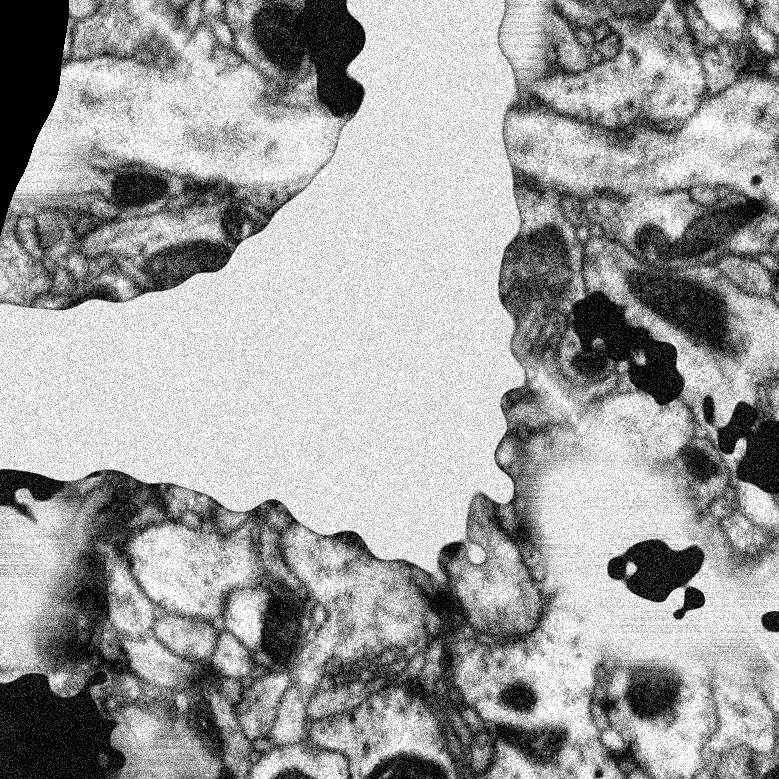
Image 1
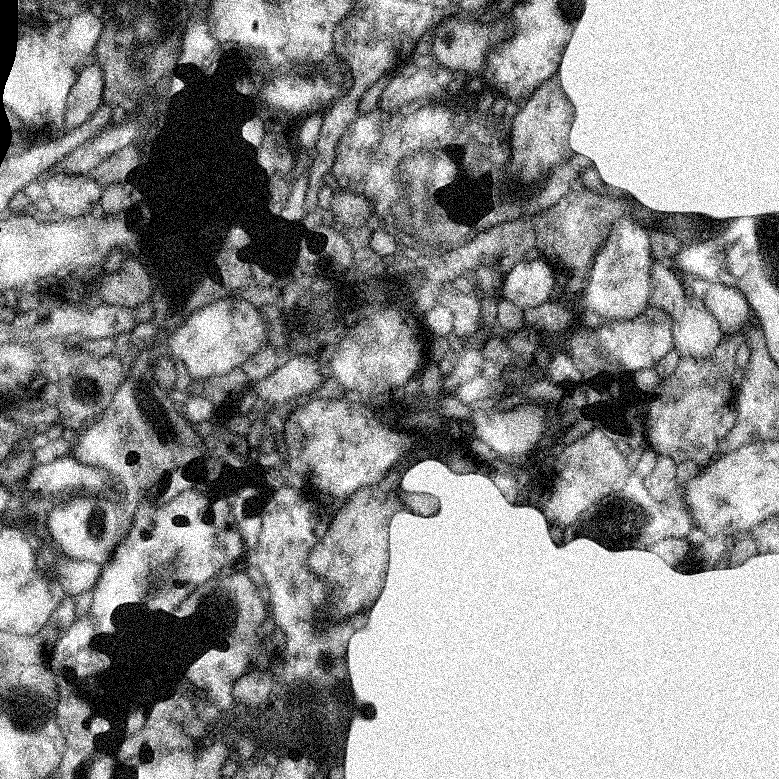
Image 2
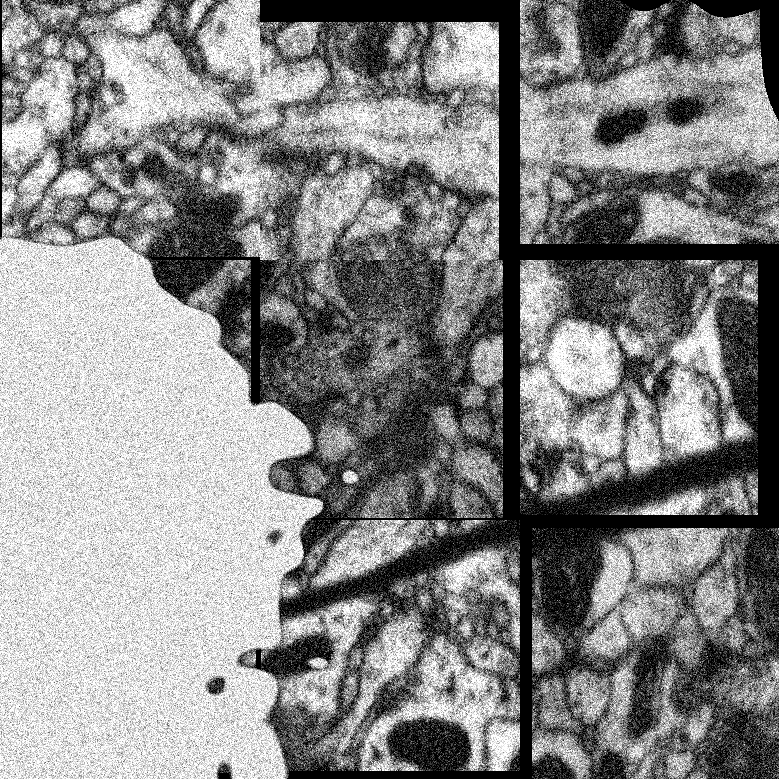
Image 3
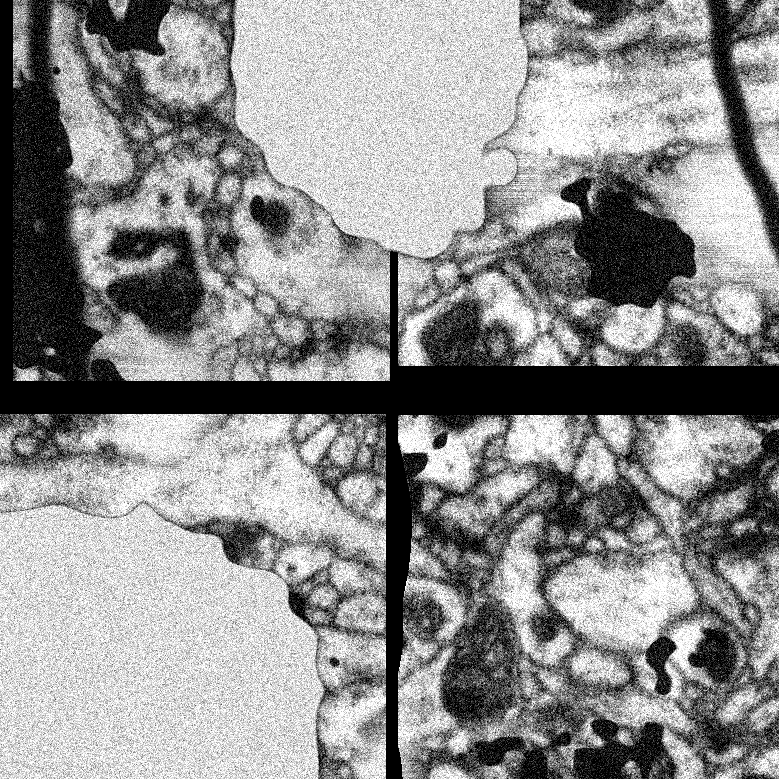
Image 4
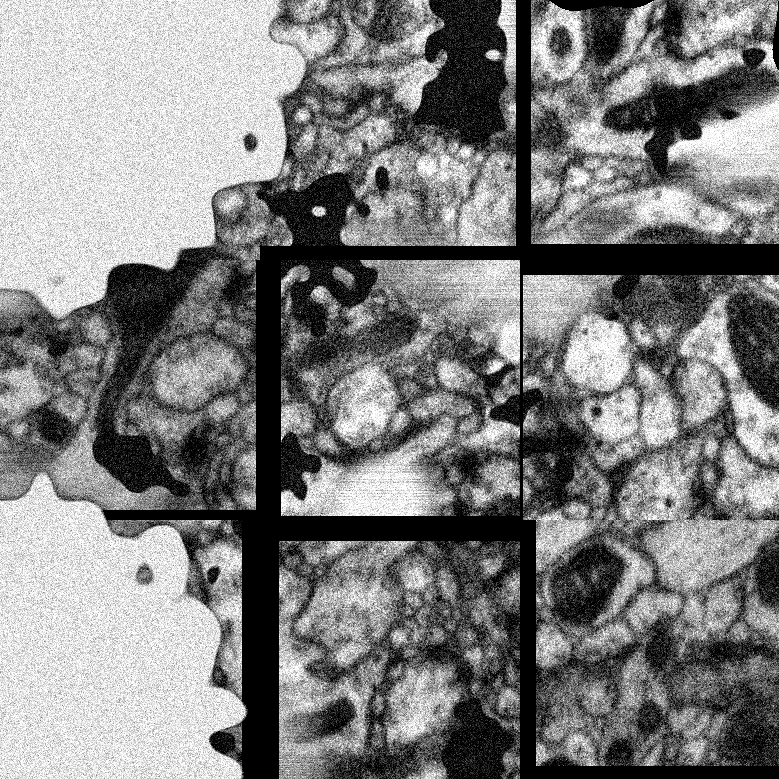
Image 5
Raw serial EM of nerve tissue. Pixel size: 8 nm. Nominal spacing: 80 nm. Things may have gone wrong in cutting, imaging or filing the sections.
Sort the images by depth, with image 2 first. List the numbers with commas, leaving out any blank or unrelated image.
2, 5, 3, 1, 4

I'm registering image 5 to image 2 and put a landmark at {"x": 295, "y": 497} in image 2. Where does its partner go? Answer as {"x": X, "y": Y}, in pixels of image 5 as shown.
{"x": 236, "y": 543}

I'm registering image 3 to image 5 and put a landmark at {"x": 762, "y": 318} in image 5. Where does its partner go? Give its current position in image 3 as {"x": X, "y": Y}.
{"x": 743, "y": 321}

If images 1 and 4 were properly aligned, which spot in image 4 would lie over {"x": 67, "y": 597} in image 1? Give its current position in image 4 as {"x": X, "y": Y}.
{"x": 482, "y": 644}

